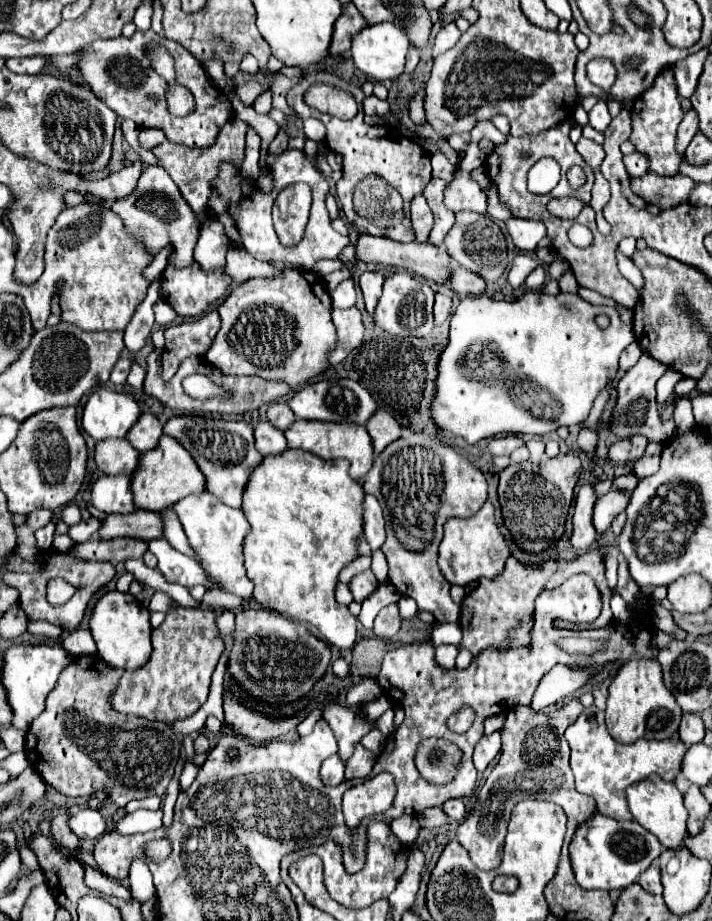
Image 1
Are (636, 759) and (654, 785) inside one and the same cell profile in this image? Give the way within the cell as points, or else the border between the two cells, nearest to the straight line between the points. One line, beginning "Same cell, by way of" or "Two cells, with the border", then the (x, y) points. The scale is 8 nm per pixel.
Two cells, with the border (633, 819), (625, 797), (625, 789), (628, 786), (641, 782), (644, 778), (655, 773), (658, 773), (665, 781), (674, 781)

